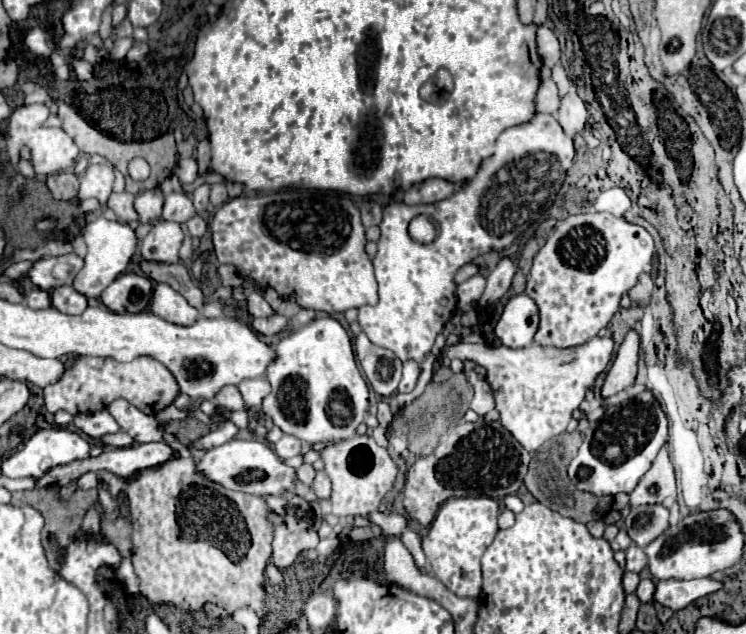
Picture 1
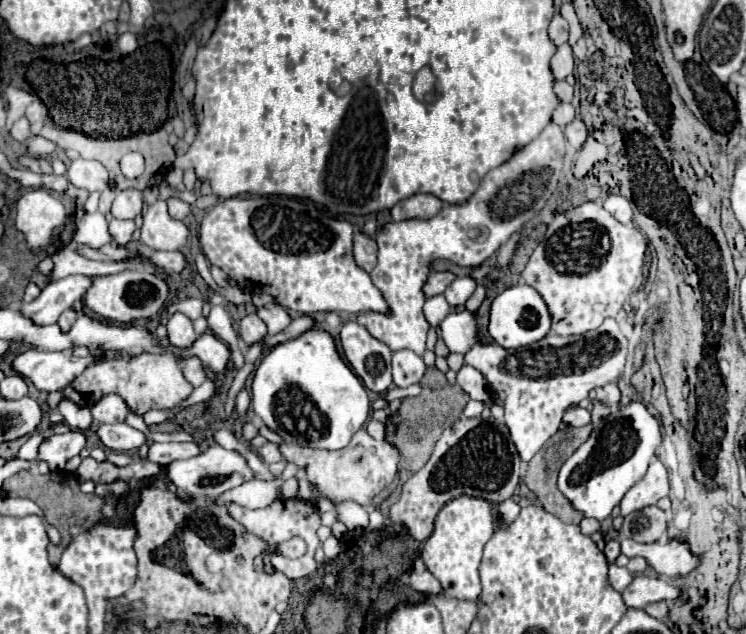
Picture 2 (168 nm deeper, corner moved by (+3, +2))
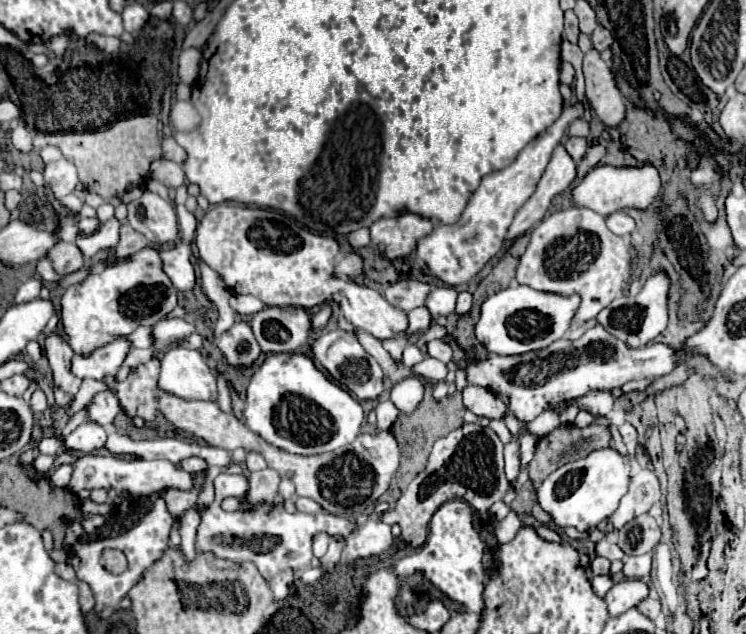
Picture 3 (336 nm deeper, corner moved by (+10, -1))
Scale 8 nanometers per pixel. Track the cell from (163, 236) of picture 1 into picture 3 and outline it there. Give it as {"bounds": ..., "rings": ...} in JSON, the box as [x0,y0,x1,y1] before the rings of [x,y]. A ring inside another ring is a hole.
{"bounds":[128,191,178,245],"rings":[[[144,191],[138,201],[128,205],[128,223],[152,245],[164,245],[178,237],[174,205],[150,191]]]}

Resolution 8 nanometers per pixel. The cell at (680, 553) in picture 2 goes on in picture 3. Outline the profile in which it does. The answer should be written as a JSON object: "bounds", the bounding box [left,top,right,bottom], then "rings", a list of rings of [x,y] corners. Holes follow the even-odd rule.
{"bounds":[596,537,624,561],"rings":[[[604,537],[602,541],[598,541],[596,553],[602,555],[602,557],[606,557],[606,559],[610,559],[610,561],[614,561],[614,559],[624,559],[624,551],[622,551],[612,539],[608,539],[608,537]]]}

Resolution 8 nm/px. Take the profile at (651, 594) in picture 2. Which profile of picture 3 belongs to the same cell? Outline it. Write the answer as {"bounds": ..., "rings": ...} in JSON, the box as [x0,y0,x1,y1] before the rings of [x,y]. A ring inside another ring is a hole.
{"bounds":[606,579,650,617],"rings":[[[626,579],[616,583],[608,593],[606,593],[606,603],[608,603],[608,611],[612,617],[626,613],[628,609],[636,607],[640,601],[644,601],[648,597],[650,589],[644,581],[640,579]]]}

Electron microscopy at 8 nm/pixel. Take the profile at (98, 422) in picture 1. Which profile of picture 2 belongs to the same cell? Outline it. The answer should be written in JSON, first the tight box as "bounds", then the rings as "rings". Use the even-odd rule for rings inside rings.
{"bounds":[97,422,151,452],"rings":[[[123,422],[121,424],[101,424],[97,430],[97,436],[107,448],[115,452],[131,452],[131,450],[139,450],[143,444],[151,444],[151,440],[143,432]]]}

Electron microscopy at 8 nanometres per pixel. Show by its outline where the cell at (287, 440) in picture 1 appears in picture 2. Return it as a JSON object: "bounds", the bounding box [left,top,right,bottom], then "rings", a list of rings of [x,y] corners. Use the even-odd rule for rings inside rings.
{"bounds":[259,442,283,464],"rings":[[[267,442],[263,448],[259,448],[259,456],[261,456],[267,464],[273,464],[273,462],[281,462],[281,460],[283,460],[279,448],[277,448],[273,442]]]}

